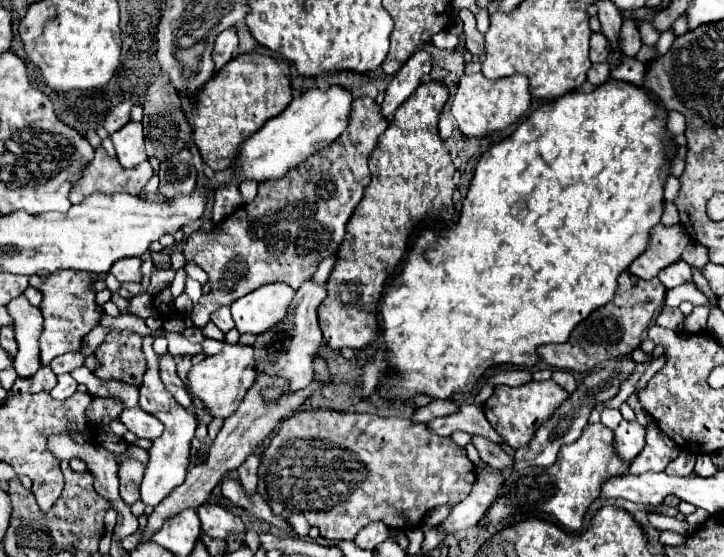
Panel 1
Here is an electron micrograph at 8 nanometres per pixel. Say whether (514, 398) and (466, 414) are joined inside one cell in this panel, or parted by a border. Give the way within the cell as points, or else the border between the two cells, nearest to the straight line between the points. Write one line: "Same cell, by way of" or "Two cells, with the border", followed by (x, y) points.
Two cells, with the border (482, 407), (487, 421), (501, 435), (504, 444)

